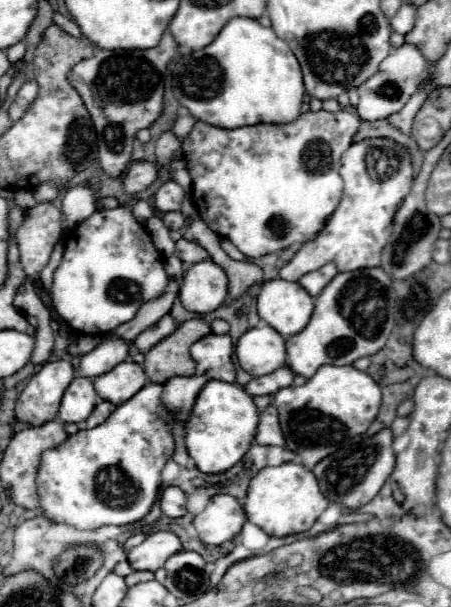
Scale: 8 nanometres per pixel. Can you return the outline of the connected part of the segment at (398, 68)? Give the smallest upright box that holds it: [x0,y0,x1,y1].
[357,43,429,121]

